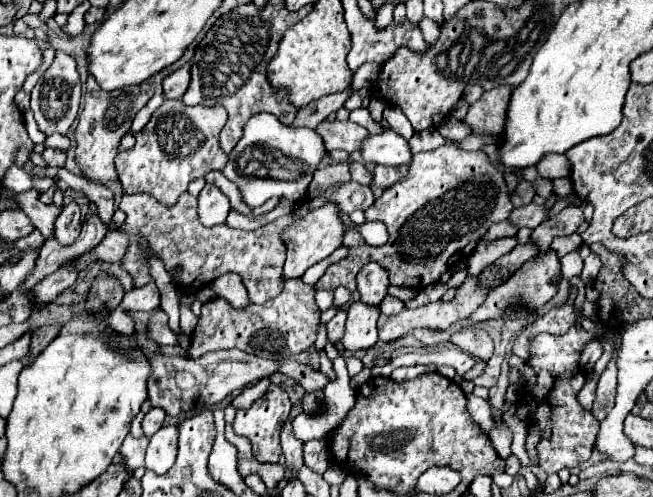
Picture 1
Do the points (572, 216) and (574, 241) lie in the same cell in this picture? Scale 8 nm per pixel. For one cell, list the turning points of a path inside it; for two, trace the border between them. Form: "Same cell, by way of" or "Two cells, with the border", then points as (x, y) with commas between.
Two cells, with the border (551, 247), (551, 243), (555, 237), (569, 236), (577, 232)

